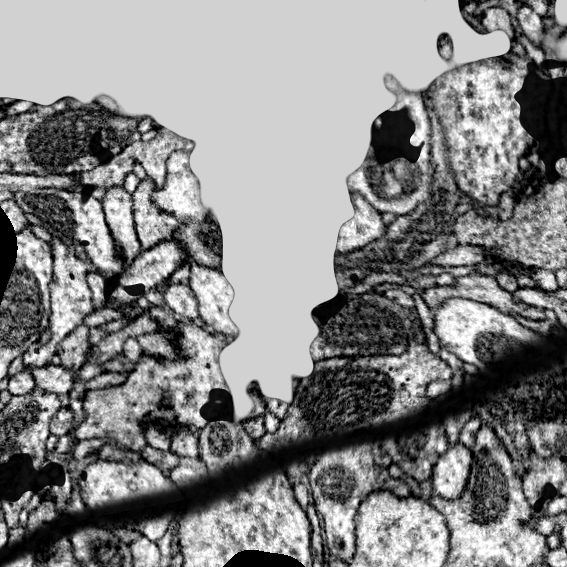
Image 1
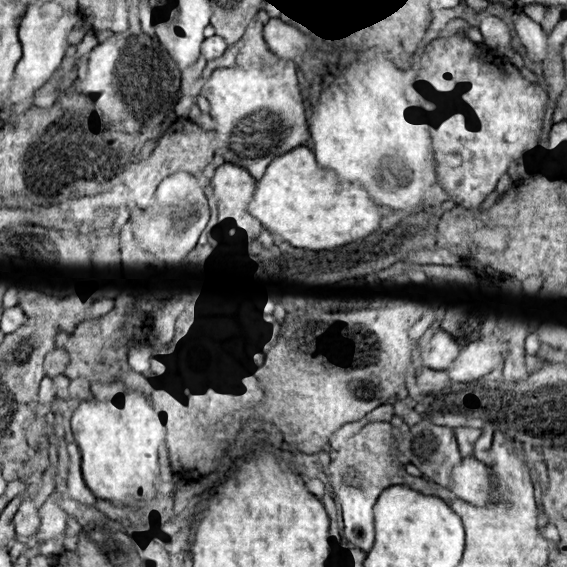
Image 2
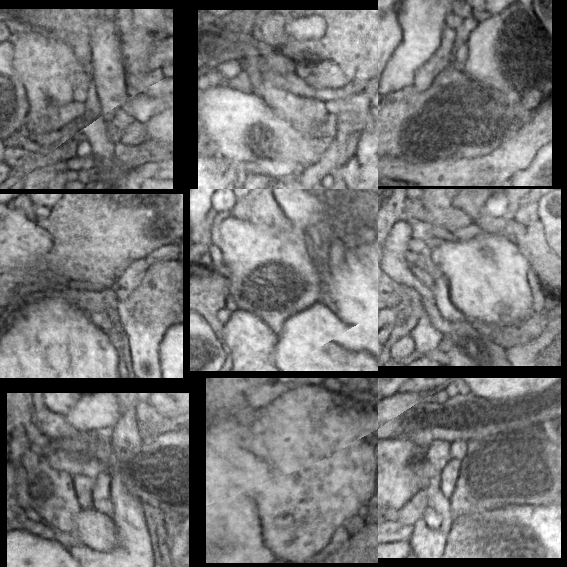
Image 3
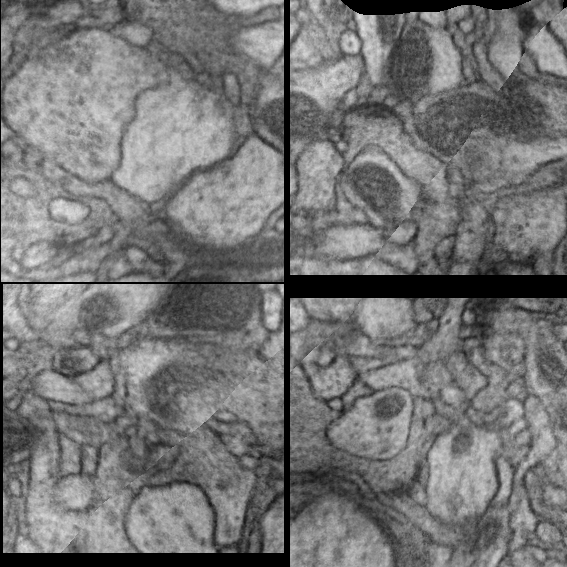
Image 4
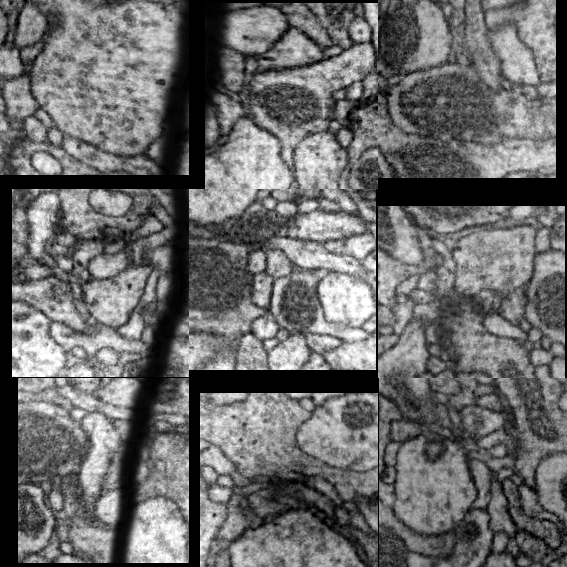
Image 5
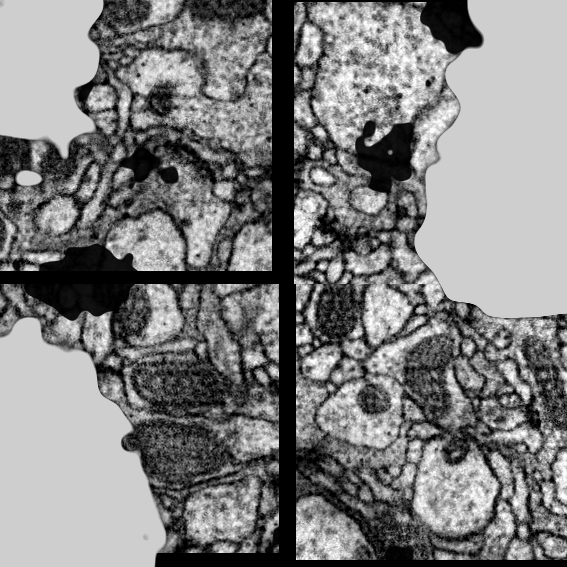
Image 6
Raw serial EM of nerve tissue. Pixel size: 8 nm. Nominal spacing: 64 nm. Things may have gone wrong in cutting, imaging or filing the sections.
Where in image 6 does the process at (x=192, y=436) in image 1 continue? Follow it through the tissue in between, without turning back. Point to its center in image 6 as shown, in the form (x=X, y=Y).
(x=412, y=412)

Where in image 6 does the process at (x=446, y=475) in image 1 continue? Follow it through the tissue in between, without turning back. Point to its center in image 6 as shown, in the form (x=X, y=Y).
(x=57, y=217)

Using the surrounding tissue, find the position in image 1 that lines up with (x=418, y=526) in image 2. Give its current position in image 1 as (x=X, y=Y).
(x=399, y=533)

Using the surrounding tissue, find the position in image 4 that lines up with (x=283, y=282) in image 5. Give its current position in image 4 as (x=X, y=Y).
(x=300, y=337)

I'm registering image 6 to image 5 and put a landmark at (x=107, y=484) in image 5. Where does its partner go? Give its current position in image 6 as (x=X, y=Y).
(x=54, y=190)

